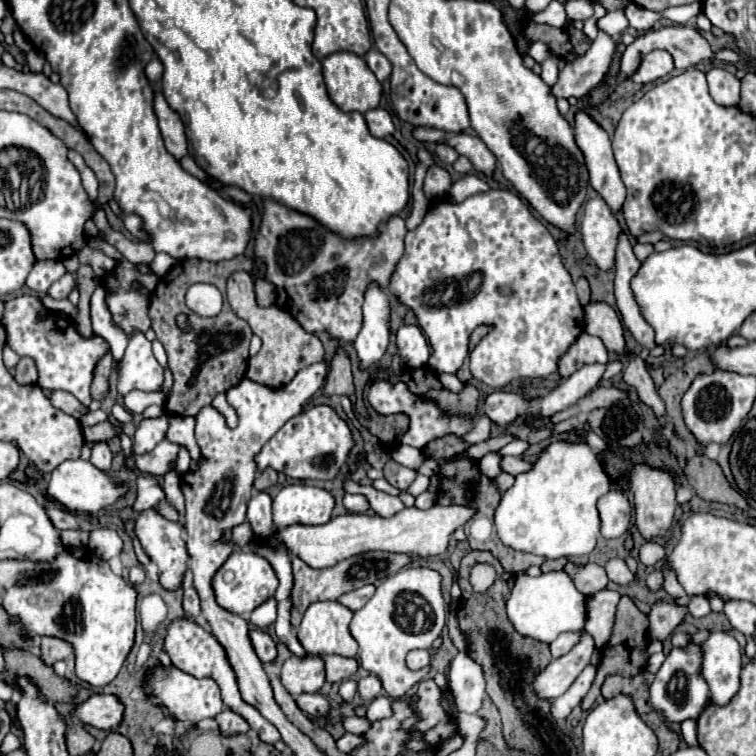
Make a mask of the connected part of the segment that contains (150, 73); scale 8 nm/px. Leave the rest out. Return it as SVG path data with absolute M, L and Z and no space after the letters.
M153 58L153 60L145 66L145 76L147 76L151 82L157 82L157 80L162 77L162 74L163 64L159 62L157 58Z

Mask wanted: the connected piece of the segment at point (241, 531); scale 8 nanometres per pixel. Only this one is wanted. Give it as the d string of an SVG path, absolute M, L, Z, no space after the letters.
M243 522L241 526L233 528L229 536L225 536L225 540L233 542L235 546L243 546L243 544L249 544L253 540L253 530L249 526L249 522Z

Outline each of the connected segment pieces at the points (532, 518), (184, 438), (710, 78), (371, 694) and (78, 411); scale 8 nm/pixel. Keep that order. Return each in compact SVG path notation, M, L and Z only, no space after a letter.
M553 442L535 462L531 472L519 474L515 484L503 494L495 512L495 530L501 542L513 550L543 556L545 560L585 556L595 548L599 536L599 512L597 500L611 488L609 476L601 468L597 454L583 442Z
M173 416L173 418L169 420L169 430L167 430L165 438L167 438L169 442L175 442L175 444L183 444L183 446L187 446L191 458L193 458L195 462L201 462L203 456L201 456L201 450L199 450L197 442L195 442L193 426L195 426L195 420L193 420L191 416L187 416L187 418Z
M713 68L707 72L707 82L709 82L709 94L719 106L737 106L739 104L739 88L741 82L735 74L723 70L723 68Z
M367 676L367 678L361 678L359 680L359 696L363 702L371 702L375 700L379 694L381 694L381 680L377 676Z
M61 390L51 392L51 394L49 394L49 400L51 400L51 404L53 404L55 408L59 408L59 410L71 414L71 416L75 416L77 420L81 420L81 414L87 412L87 408L85 408L73 394L69 394L69 392L61 392Z

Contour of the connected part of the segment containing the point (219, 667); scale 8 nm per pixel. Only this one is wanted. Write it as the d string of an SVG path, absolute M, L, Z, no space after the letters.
M173 620L169 626L167 626L167 634L163 638L163 648L165 652L169 654L171 658L171 664L191 676L209 676L213 678L219 688L221 688L221 696L223 696L223 702L229 710L237 712L241 718L247 720L247 724L251 726L251 730L255 730L259 734L259 740L267 742L267 744L275 744L279 740L279 732L273 724L269 724L269 720L265 720L261 716L261 712L257 712L257 708L249 706L243 702L241 694L239 694L239 688L237 688L237 676L227 660L227 654L225 654L225 648L217 642L217 638L207 632L203 626L199 626L197 622L193 620Z

